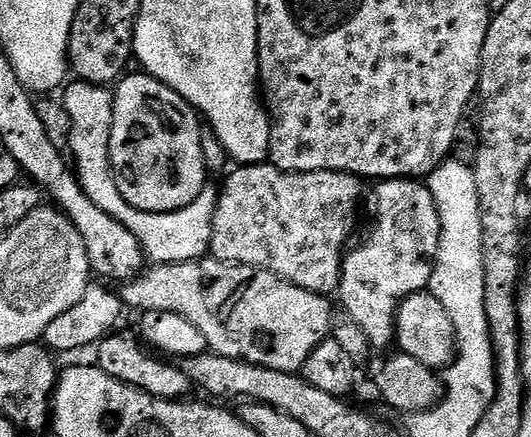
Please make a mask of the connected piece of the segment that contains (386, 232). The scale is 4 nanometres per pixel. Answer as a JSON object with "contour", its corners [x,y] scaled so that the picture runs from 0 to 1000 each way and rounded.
{"contour":[[[733,407],[729,412],[716,412],[706,419],[708,437],[701,444],[701,465],[691,465],[689,481],[701,487],[701,529],[693,535],[693,547],[687,549],[680,563],[665,561],[661,570],[650,579],[648,602],[640,616],[640,661],[637,680],[646,707],[667,732],[674,732],[674,751],[682,751],[682,760],[689,760],[689,778],[695,794],[729,803],[731,789],[740,789],[746,783],[746,716],[755,696],[761,693],[776,673],[787,673],[806,661],[806,643],[814,629],[814,606],[821,600],[821,579],[825,577],[825,558],[829,556],[829,506],[825,503],[825,476],[817,467],[817,449],[810,449],[804,423],[791,412],[770,412],[766,407]]]}

